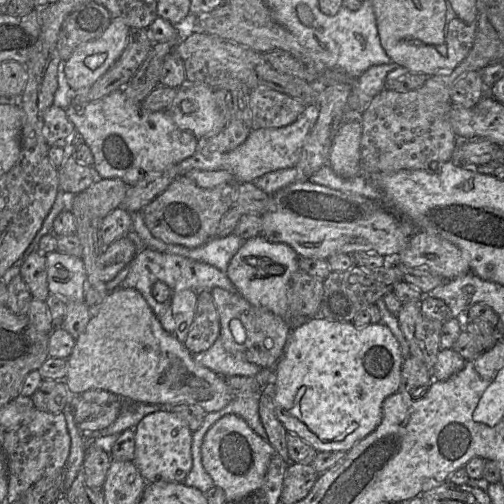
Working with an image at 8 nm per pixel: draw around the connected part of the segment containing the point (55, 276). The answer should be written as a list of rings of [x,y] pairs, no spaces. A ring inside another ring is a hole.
[[[55,251],[46,255],[46,269],[50,294],[66,302],[83,301],[86,271],[81,258]]]

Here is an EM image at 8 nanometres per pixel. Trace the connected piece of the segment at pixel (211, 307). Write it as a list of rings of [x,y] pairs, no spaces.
[[[210,291],[198,292],[195,317],[184,346],[191,354],[206,351],[215,343],[219,333],[219,315]]]

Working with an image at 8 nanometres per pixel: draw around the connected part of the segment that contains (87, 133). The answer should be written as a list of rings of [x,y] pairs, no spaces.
[[[122,90],[93,101],[84,109],[75,109],[75,106],[70,104],[65,111],[76,132],[81,135],[93,154],[93,168],[97,179],[118,178],[132,186],[148,174],[159,174],[196,153],[197,138],[191,132],[179,130],[167,112],[149,112],[143,109],[141,103],[128,99]]]

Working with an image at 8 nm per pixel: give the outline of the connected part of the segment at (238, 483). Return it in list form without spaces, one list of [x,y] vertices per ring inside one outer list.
[[[228,414],[209,428],[203,439],[201,454],[203,467],[211,476],[214,486],[223,489],[226,501],[231,503],[245,498],[261,487],[275,450],[241,417]]]

